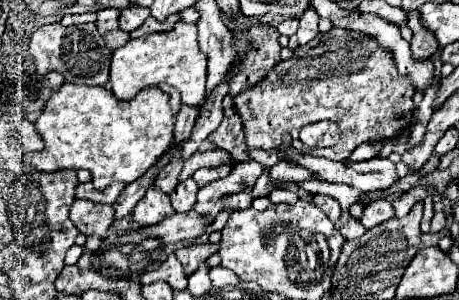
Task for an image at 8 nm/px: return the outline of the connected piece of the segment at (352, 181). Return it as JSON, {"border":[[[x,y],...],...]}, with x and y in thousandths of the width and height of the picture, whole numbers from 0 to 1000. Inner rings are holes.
{"border":[[[627,490],[619,530],[671,557],[697,603],[754,610],[763,623],[784,630],[789,643],[845,630],[871,603],[871,590],[863,583],[863,550],[850,530],[832,530],[832,523],[776,537],[776,543],[728,543],[719,530],[702,530],[702,523],[693,530]]]}

